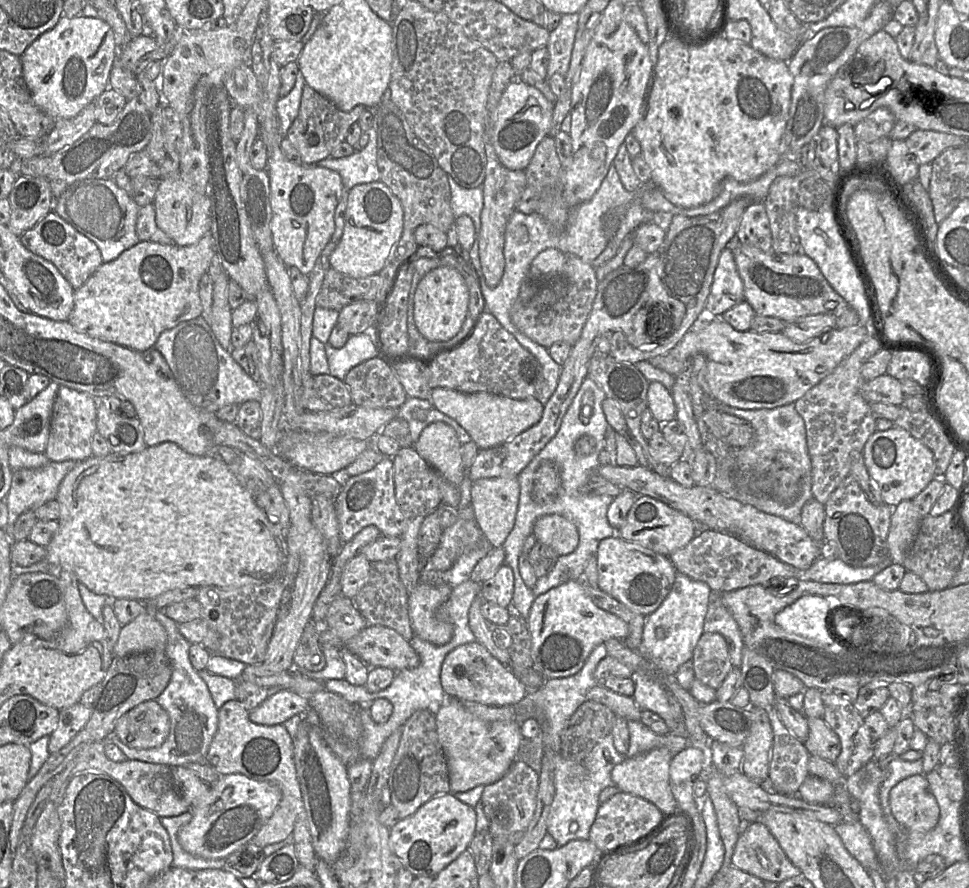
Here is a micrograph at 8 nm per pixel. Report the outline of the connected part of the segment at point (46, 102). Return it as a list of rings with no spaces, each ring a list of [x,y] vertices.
[[[61,16],[57,24],[44,32],[21,55],[24,81],[34,103],[54,121],[69,119],[92,103],[108,87],[108,79],[119,48],[112,28],[99,17]]]

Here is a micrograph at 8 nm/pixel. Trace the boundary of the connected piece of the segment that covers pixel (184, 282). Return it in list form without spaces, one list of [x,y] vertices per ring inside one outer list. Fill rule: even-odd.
[[[211,233],[205,234],[190,246],[140,241],[122,252],[115,260],[103,262],[80,288],[75,289],[74,307],[67,321],[76,330],[92,338],[112,342],[134,351],[147,351],[154,347],[164,331],[201,316],[199,280],[206,273],[215,254],[216,243]]]

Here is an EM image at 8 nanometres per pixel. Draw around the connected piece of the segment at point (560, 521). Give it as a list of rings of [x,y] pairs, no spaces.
[[[559,514],[539,517],[532,534],[538,542],[550,546],[559,556],[572,553],[579,543],[577,526]]]

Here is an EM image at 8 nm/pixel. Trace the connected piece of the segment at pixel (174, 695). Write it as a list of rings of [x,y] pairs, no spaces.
[[[150,608],[152,614],[167,632],[165,653],[172,668],[171,679],[155,701],[167,712],[170,720],[170,731],[165,742],[159,747],[150,749],[131,748],[123,744],[112,734],[112,741],[127,759],[147,763],[162,764],[169,767],[185,766],[188,763],[207,764],[207,753],[218,727],[218,711],[204,680],[194,669],[189,659],[190,642],[179,632],[177,623],[160,609]]]

